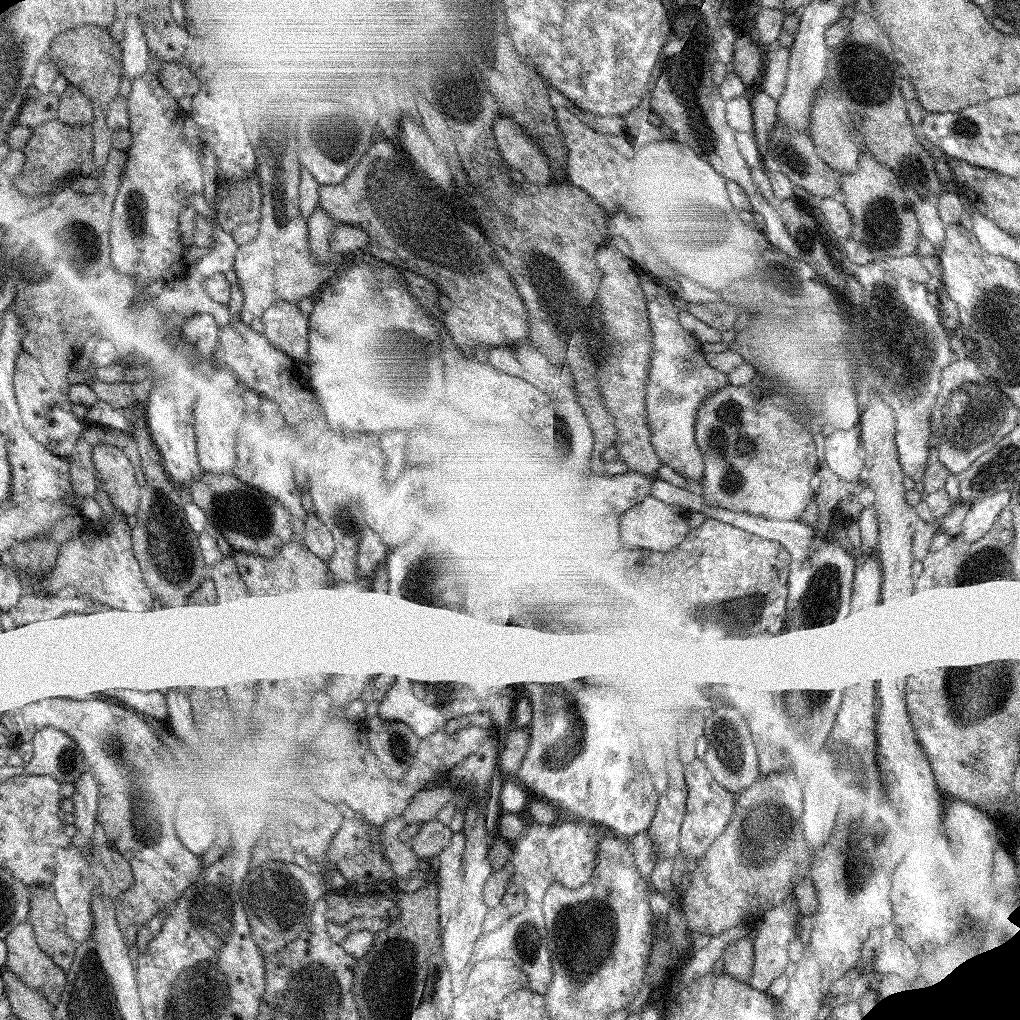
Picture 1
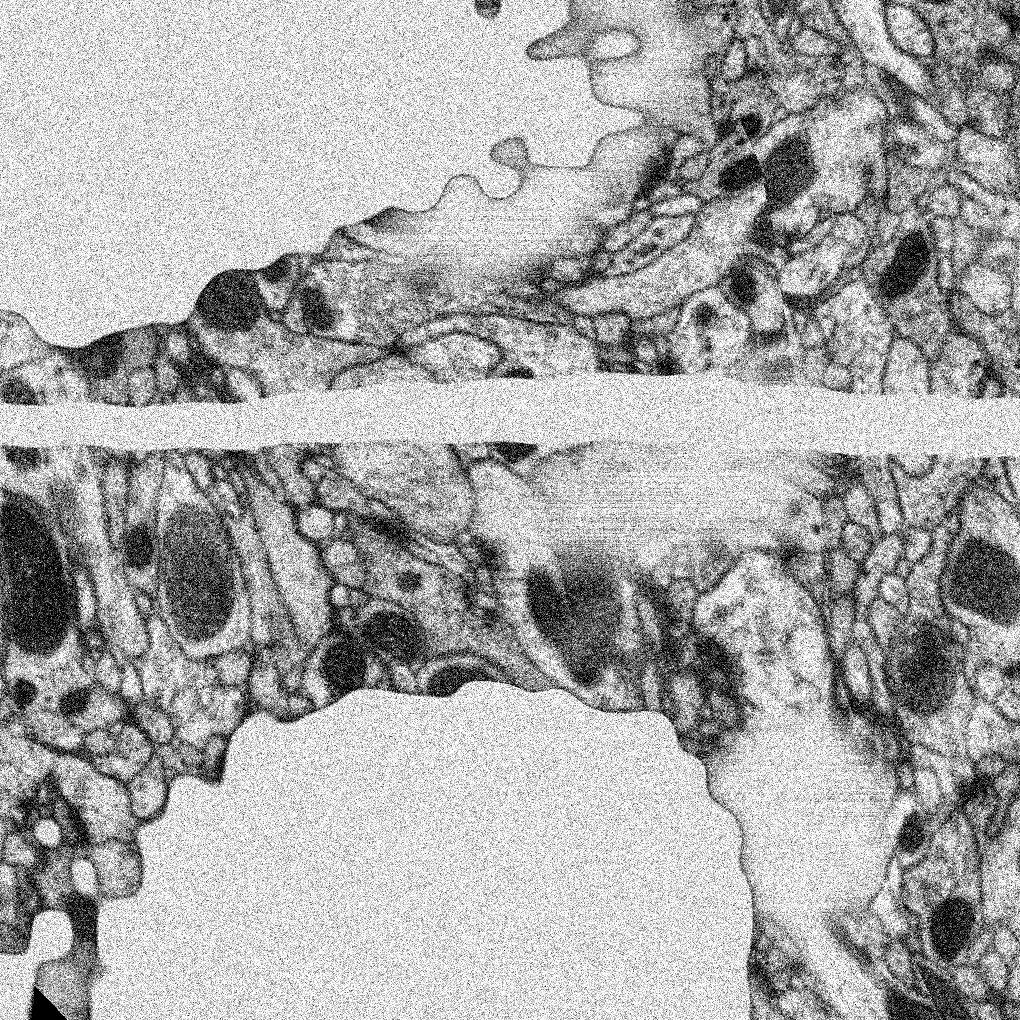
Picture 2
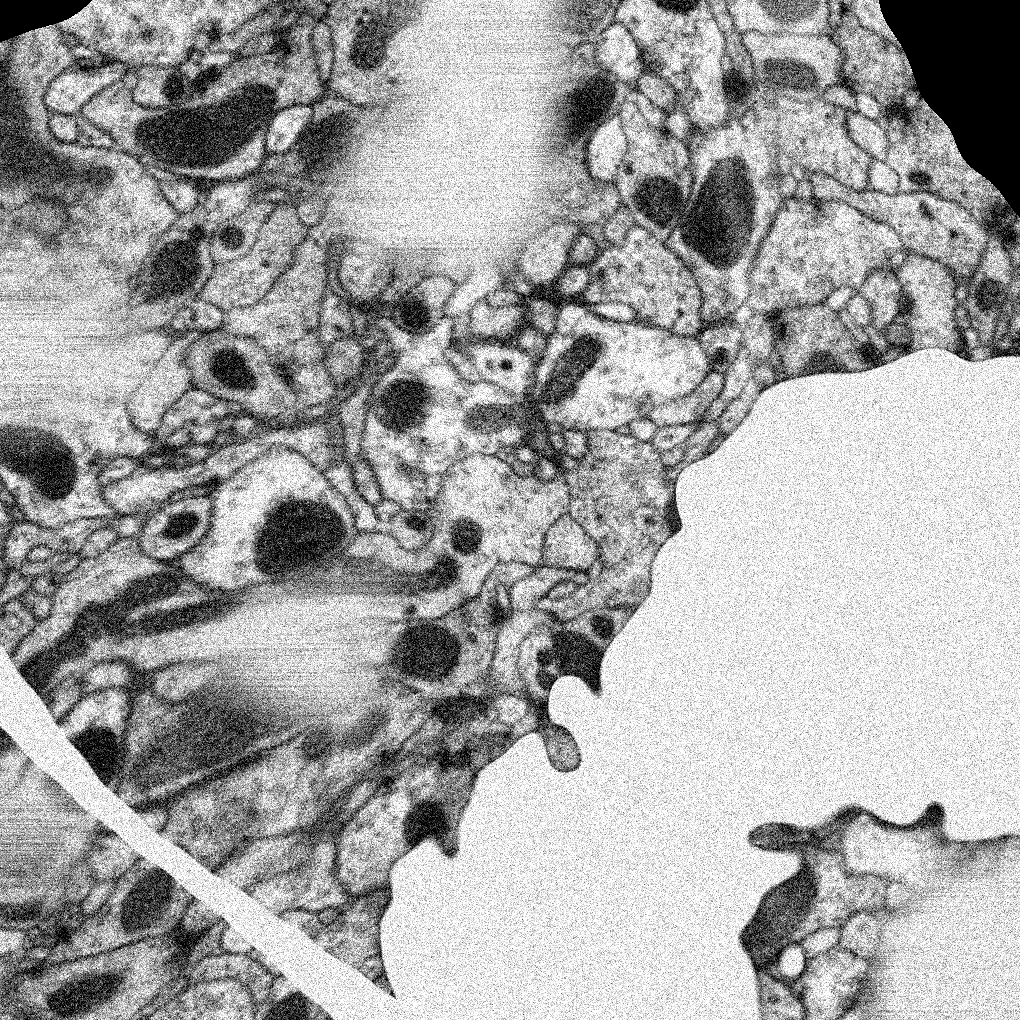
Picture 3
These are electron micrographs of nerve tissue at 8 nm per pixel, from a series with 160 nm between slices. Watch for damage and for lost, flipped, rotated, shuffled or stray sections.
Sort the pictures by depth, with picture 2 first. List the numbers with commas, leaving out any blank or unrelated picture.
2, 1, 3

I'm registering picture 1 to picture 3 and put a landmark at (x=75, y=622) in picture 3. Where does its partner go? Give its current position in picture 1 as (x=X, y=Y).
(x=272, y=216)

